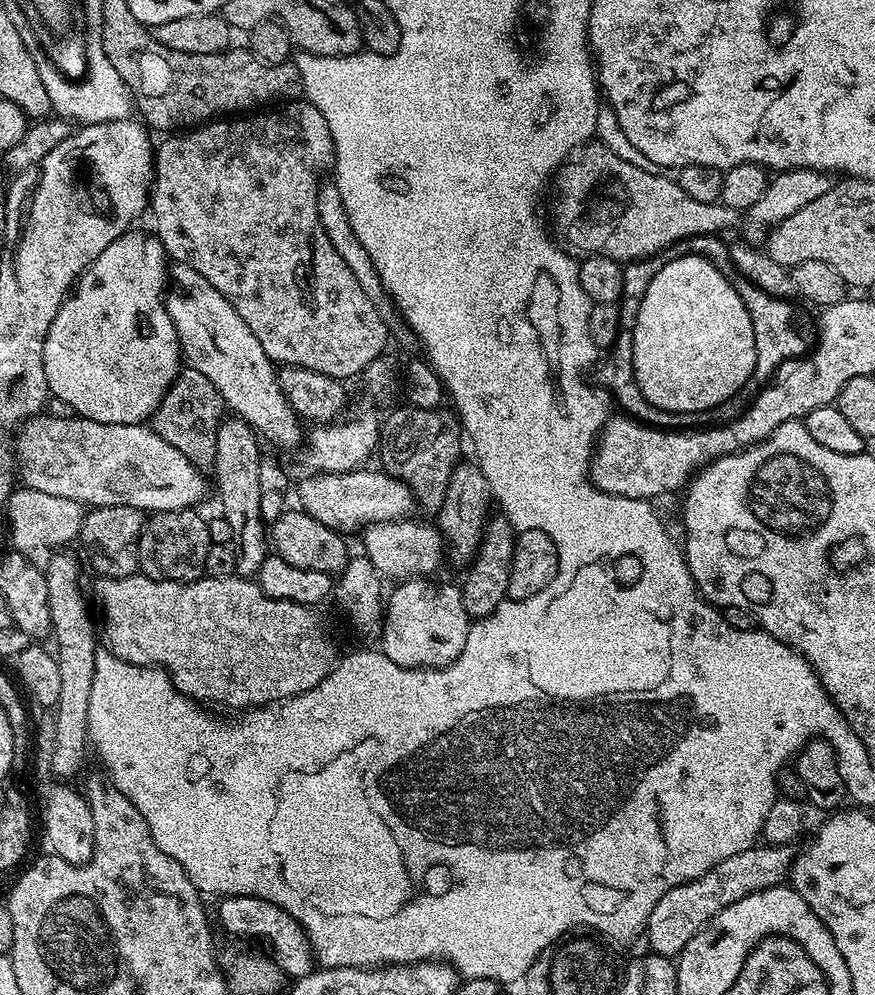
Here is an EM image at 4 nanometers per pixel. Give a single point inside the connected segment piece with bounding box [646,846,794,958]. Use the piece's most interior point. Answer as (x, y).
(681, 912)

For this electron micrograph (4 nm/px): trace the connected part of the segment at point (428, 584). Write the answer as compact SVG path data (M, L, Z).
M409 578L395 587L386 596L379 651L403 668L447 668L462 654L470 627L459 587L439 584L436 578Z

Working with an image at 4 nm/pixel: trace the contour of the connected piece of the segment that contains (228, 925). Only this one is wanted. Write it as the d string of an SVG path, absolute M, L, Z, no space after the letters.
M226 896L219 901L216 916L220 924L232 936L249 936L252 940L265 940L270 953L281 972L288 978L309 976L314 970L312 944L304 933L304 928L286 910L274 906L274 902L266 902L253 896Z

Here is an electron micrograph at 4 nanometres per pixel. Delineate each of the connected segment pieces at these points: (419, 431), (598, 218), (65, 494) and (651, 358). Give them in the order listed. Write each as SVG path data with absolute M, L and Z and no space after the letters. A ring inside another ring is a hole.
M393 407L388 417L383 417L380 429L378 457L383 471L396 477L408 487L417 509L425 512L425 517L436 518L440 515L440 507L446 498L446 486L450 482L450 474L456 467L460 456L460 440L462 441L462 425L455 411L447 407L439 408L404 408Z
M589 142L583 148L576 149L554 176L554 184L560 187L560 200L552 204L550 232L561 248L569 253L585 256L605 256L611 260L631 262L644 260L648 256L663 253L663 248L676 244L679 240L688 240L692 235L697 238L724 234L732 224L734 213L725 204L698 202L690 198L686 190L671 175L650 174L638 166L630 166L623 158L618 158L614 150L605 144Z
M41 414L25 420L20 437L15 437L14 448L22 461L23 487L55 494L58 498L74 498L80 504L102 506L134 506L145 514L191 508L199 505L204 496L204 476L190 460L170 442L156 433L147 423L107 424L85 420L83 416L48 416Z
M702 254L696 256L676 256L665 259L662 270L658 270L651 281L646 284L642 295L639 297L640 309L636 312L636 324L631 325L632 345L634 346L634 374L646 402L658 406L667 412L697 412L698 410L710 410L726 398L730 398L742 385L752 376L752 371L756 365L756 343L754 342L754 326L750 322L750 314L746 306L742 306L742 298L738 298L738 290L735 283L729 279L725 273L712 265Z

